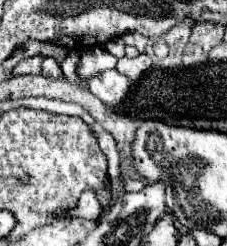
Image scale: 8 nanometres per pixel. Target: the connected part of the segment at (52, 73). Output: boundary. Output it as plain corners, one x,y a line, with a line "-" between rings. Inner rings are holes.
45,58
45,60
41,62
41,74
43,74
45,78
49,78
49,80
61,80
61,78
65,78
61,66
59,66
53,58

